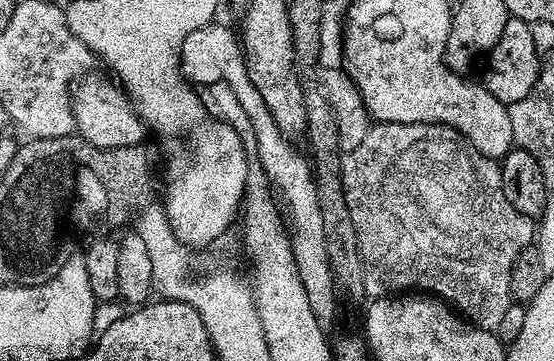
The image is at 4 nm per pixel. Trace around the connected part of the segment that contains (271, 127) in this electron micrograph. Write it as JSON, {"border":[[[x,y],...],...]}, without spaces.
{"border":[[[214,20],[208,26],[195,28],[195,32],[191,32],[191,36],[187,36],[187,40],[183,40],[181,73],[193,84],[198,84],[197,82],[226,82],[224,85],[227,87],[227,90],[234,94],[234,103],[237,106],[241,105],[242,112],[249,117],[249,126],[253,129],[254,140],[257,141],[255,157],[261,162],[263,172],[269,177],[269,184],[273,187],[276,197],[283,207],[283,214],[287,219],[287,234],[291,239],[295,264],[297,265],[299,276],[303,280],[303,288],[307,292],[307,300],[311,300],[311,308],[315,312],[315,316],[320,318],[322,323],[329,324],[329,321],[337,314],[339,287],[333,281],[331,264],[327,260],[327,244],[323,240],[323,216],[319,212],[317,184],[313,177],[310,159],[304,153],[301,155],[293,147],[294,143],[286,138],[283,132],[279,132],[275,120],[269,114],[267,104],[263,102],[263,96],[259,96],[255,84],[251,84],[249,73],[245,67],[245,52],[238,35],[236,33],[233,35],[227,27],[220,26],[219,23],[220,21]]]}

